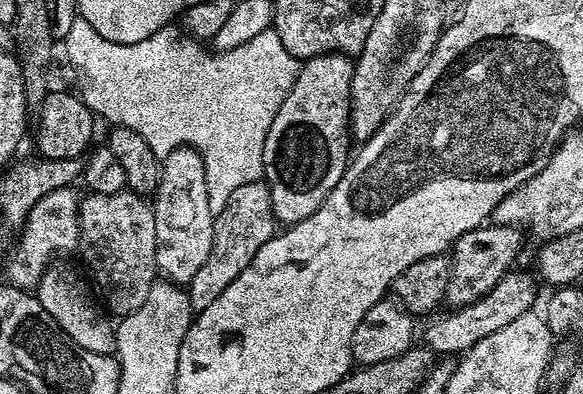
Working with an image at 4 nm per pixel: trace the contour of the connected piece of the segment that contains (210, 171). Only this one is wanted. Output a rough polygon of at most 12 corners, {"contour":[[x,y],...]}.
{"contour":[[272,28],[221,52],[175,30],[66,58],[99,119],[174,134],[208,208],[263,177],[300,62]]}

